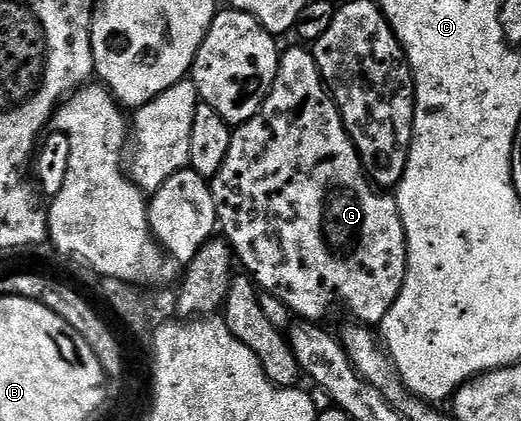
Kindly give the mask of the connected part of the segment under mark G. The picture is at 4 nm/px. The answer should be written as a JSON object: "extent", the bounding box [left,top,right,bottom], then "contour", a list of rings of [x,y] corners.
{"extent":[209,46,408,326],"contour":[[[298,46],[302,48],[290,48],[281,53],[278,57],[278,73],[276,74],[276,82],[272,86],[272,90],[267,94],[266,100],[260,106],[260,110],[257,114],[250,119],[246,124],[239,124],[233,129],[234,137],[232,138],[232,146],[228,146],[228,156],[224,158],[224,164],[220,166],[220,170],[214,175],[213,180],[209,181],[210,189],[212,190],[212,198],[216,202],[216,214],[218,215],[218,228],[221,235],[229,242],[231,248],[234,250],[234,254],[239,265],[242,264],[245,271],[248,273],[251,280],[258,285],[259,289],[263,293],[271,296],[279,296],[284,302],[284,306],[288,306],[288,310],[298,320],[308,320],[311,322],[326,322],[326,319],[333,314],[337,308],[346,307],[352,315],[355,316],[357,323],[362,326],[378,326],[381,325],[382,320],[388,314],[388,310],[392,310],[392,306],[396,302],[396,298],[400,294],[400,290],[404,286],[404,278],[406,277],[406,263],[408,262],[408,250],[406,249],[406,231],[404,230],[404,222],[400,218],[400,210],[398,209],[397,199],[393,195],[387,194],[385,191],[379,190],[370,177],[367,176],[364,166],[362,165],[362,159],[360,154],[356,150],[356,146],[352,142],[352,138],[346,132],[346,127],[342,121],[342,115],[339,114],[338,108],[334,105],[334,99],[330,96],[330,93],[326,91],[326,86],[322,82],[322,75],[318,69],[318,64],[314,60],[313,51],[306,46]]]}

